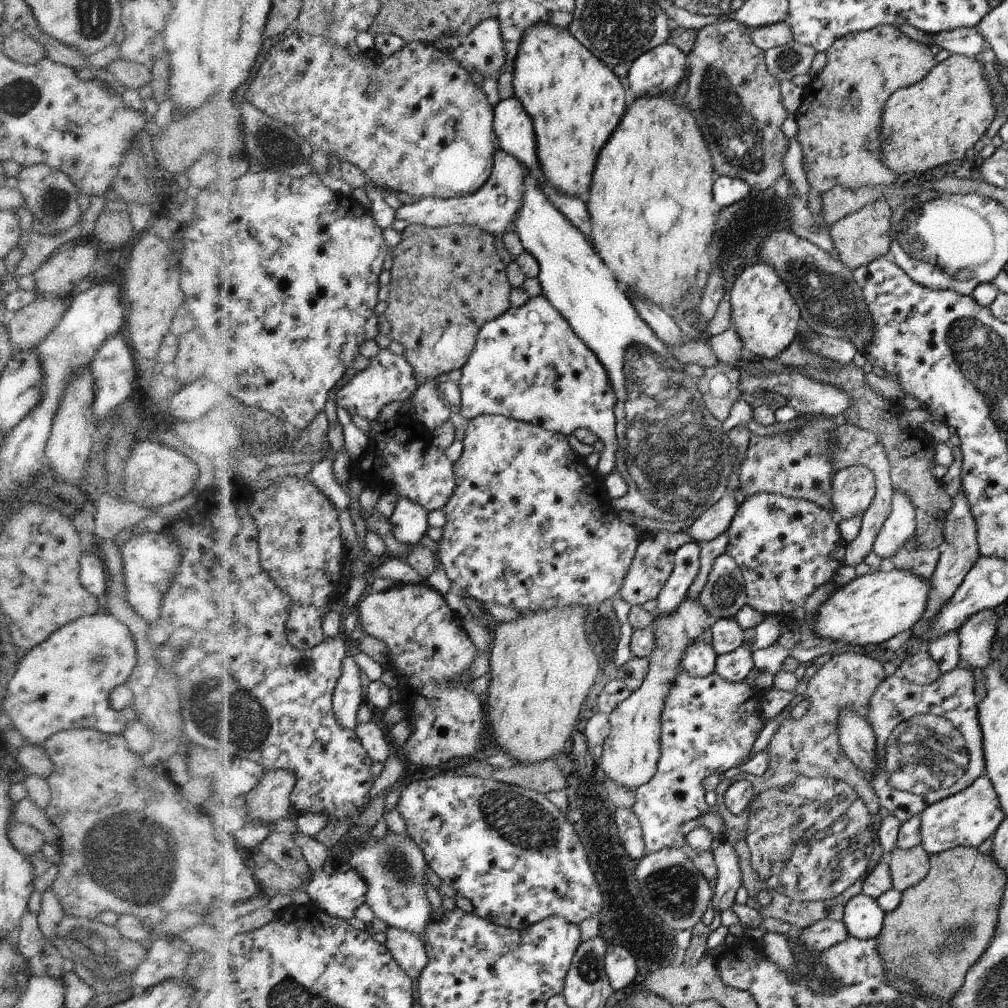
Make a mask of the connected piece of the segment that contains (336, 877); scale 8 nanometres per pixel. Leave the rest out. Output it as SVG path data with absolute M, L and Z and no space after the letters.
M300 836L298 844L300 844L302 850L306 850L305 855L313 862L312 878L307 887L307 894L311 899L318 902L318 908L331 913L333 917L352 920L356 916L356 910L362 904L368 903L369 882L367 878L364 875L361 876L361 872L353 867L349 871L336 872L333 875L328 874L324 870L324 862L326 862L331 848L322 841L322 837Z

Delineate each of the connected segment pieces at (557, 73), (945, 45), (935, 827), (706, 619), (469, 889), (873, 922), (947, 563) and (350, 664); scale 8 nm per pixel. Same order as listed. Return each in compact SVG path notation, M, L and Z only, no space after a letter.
M536 23L526 28L512 71L514 98L522 102L534 121L538 141L538 160L546 180L561 193L585 198L591 188L592 173L602 146L612 136L624 116L624 86L614 72L592 56L568 29L550 23Z
M976 27L940 31L930 34L930 36L940 48L948 50L952 54L964 56L980 56L985 40Z
M984 772L961 791L928 805L921 813L921 845L936 854L959 847L978 848L994 836L1006 814L989 776Z
M688 597L670 615L655 616L651 626L655 634L655 647L649 656L649 671L642 686L631 693L609 714L611 729L603 742L603 753L598 764L599 777L604 784L623 785L629 790L646 784L658 770L662 754L663 708L672 685L683 668L683 656L687 648L702 638L702 632L710 628L714 620L699 598Z
M446 771L440 773L432 779L414 781L404 792L399 804L405 819L409 824L409 831L414 841L424 850L429 866L442 878L442 880L452 886L458 893L468 897L474 905L474 912L494 924L510 927L511 929L524 930L533 924L540 922L552 915L560 915L567 918L574 924L579 925L584 919L598 915L604 907L604 896L602 889L595 877L595 871L591 868L589 856L586 848L580 840L579 833L575 826L570 824L562 810L560 810L548 797L542 793L509 785L494 779L483 779L481 777L458 776L458 774Z
M862 892L846 904L842 922L846 925L850 936L867 941L876 939L880 934L884 917L885 912L876 899Z
M961 490L957 497L953 498L953 507L948 510L945 514L945 525L942 527L944 534L944 542L939 546L941 555L939 556L939 561L935 566L932 576L929 578L930 586L930 600L928 600L927 610L924 611L922 618L919 619L918 624L916 624L912 629L911 637L901 644L900 649L896 648L896 660L898 663L905 661L908 657L914 656L916 653L922 651L923 639L927 636L929 629L933 626L933 621L936 620L939 615L940 610L949 604L949 600L958 592L963 580L966 578L967 574L970 572L971 568L975 566L975 563L980 559L979 554L979 543L978 543L978 528L975 524L975 517L971 512L971 505L966 498L966 493Z
M353 656L347 657L343 667L343 678L339 680L335 692L335 711L344 728L356 729L360 723L359 712L367 701L362 680L363 670Z

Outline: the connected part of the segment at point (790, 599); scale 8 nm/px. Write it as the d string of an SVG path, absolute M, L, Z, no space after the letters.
M776 493L753 494L739 505L727 531L729 542L726 552L743 571L747 605L764 616L782 616L798 606L804 606L806 598L821 584L832 581L836 570L845 564L847 542L839 533L839 519L814 501L793 499Z

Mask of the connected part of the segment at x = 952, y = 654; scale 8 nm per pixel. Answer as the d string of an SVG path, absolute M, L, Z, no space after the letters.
M953 630L930 639L925 649L939 664L942 673L950 672L958 666L960 643L959 632Z

